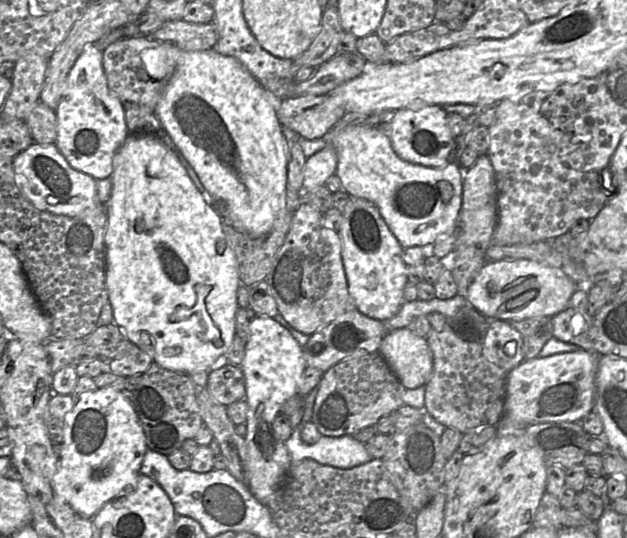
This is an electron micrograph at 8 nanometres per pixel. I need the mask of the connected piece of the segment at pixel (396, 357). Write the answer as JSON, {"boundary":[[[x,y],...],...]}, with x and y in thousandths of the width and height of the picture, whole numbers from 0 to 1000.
{"boundary":[[[652,608],[617,619],[606,649],[608,660],[648,723],[678,717],[691,691],[691,662],[681,628],[663,623]]]}

